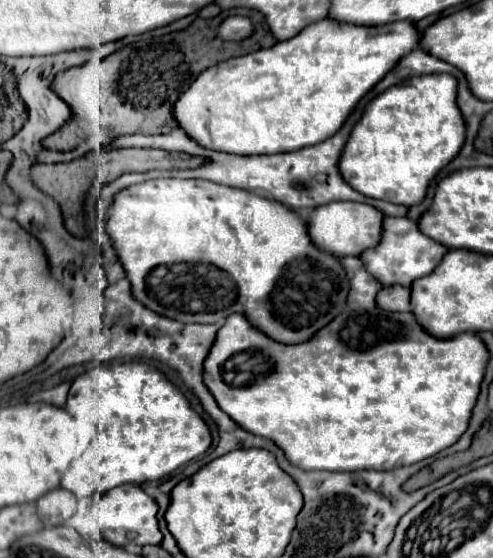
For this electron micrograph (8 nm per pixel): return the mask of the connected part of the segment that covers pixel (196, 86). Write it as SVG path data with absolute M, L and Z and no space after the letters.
M321 19L299 35L275 43L269 49L221 61L207 71L175 103L179 127L197 145L231 155L277 155L317 145L339 131L357 101L395 67L397 59L415 49L419 33L411 21L389 23L383 27L355 27Z

